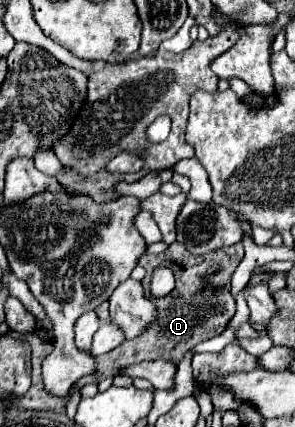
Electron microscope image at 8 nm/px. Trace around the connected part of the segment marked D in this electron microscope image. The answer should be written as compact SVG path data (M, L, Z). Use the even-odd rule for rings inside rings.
M175 241L167 247L165 253L143 255L139 259L139 265L147 271L147 275L141 281L143 289L145 291L149 289L149 275L155 267L161 267L161 265L169 267L175 273L175 279L177 279L175 289L161 299L153 299L153 303L157 307L157 319L151 325L147 325L147 329L141 335L137 335L131 341L123 341L111 353L103 353L103 355L93 357L95 359L95 373L81 377L73 385L73 389L79 391L83 385L101 383L105 377L119 375L125 367L139 363L139 361L167 359L167 361L179 365L179 361L185 357L185 353L191 351L197 343L219 335L235 315L235 299L229 291L231 291L231 275L233 275L235 267L239 265L241 259L243 259L241 243L235 243L231 247L207 253L203 257L193 257L181 243ZM215 265L219 267L219 271L209 275L207 271Z

